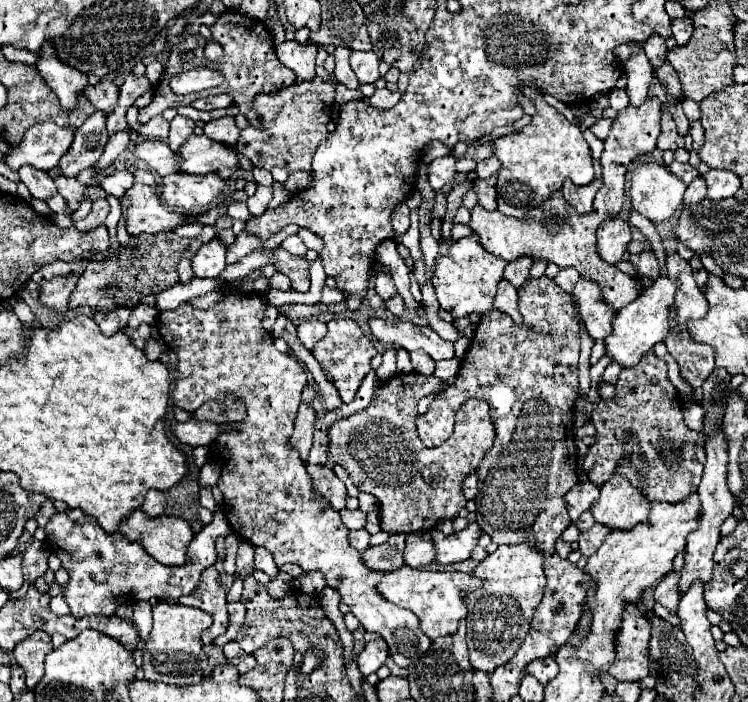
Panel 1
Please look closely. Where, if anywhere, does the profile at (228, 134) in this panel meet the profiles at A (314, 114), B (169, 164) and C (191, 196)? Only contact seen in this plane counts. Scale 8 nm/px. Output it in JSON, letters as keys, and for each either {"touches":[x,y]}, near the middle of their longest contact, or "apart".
{"A":{"touches":[238,138]},"B":"apart","C":"apart"}

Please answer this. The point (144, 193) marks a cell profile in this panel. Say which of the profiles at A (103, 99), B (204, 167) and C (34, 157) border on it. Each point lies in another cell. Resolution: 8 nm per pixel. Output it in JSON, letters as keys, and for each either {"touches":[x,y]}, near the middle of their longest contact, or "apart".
{"A":"apart","B":"apart","C":"apart"}

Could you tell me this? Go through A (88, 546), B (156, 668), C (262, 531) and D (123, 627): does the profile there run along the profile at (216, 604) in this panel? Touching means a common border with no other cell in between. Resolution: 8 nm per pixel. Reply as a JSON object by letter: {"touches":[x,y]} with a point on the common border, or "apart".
{"A":{"touches":[197,582]},"B":{"touches":[203,611]},"C":"apart","D":"apart"}

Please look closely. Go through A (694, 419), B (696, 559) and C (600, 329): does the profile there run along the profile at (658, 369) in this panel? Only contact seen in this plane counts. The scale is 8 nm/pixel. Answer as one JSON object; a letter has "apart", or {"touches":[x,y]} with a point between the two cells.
{"A":{"touches":[685,422]},"B":{"touches":[703,466]},"C":"apart"}

